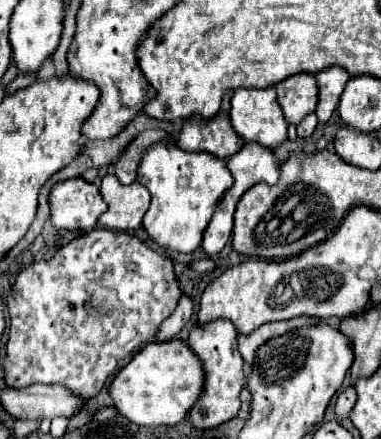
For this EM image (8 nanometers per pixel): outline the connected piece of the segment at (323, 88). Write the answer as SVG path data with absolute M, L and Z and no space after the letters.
M330 66L328 70L322 70L316 74L318 88L320 88L320 100L316 108L316 116L320 122L328 122L334 110L338 108L340 94L350 80L350 74L342 66Z

